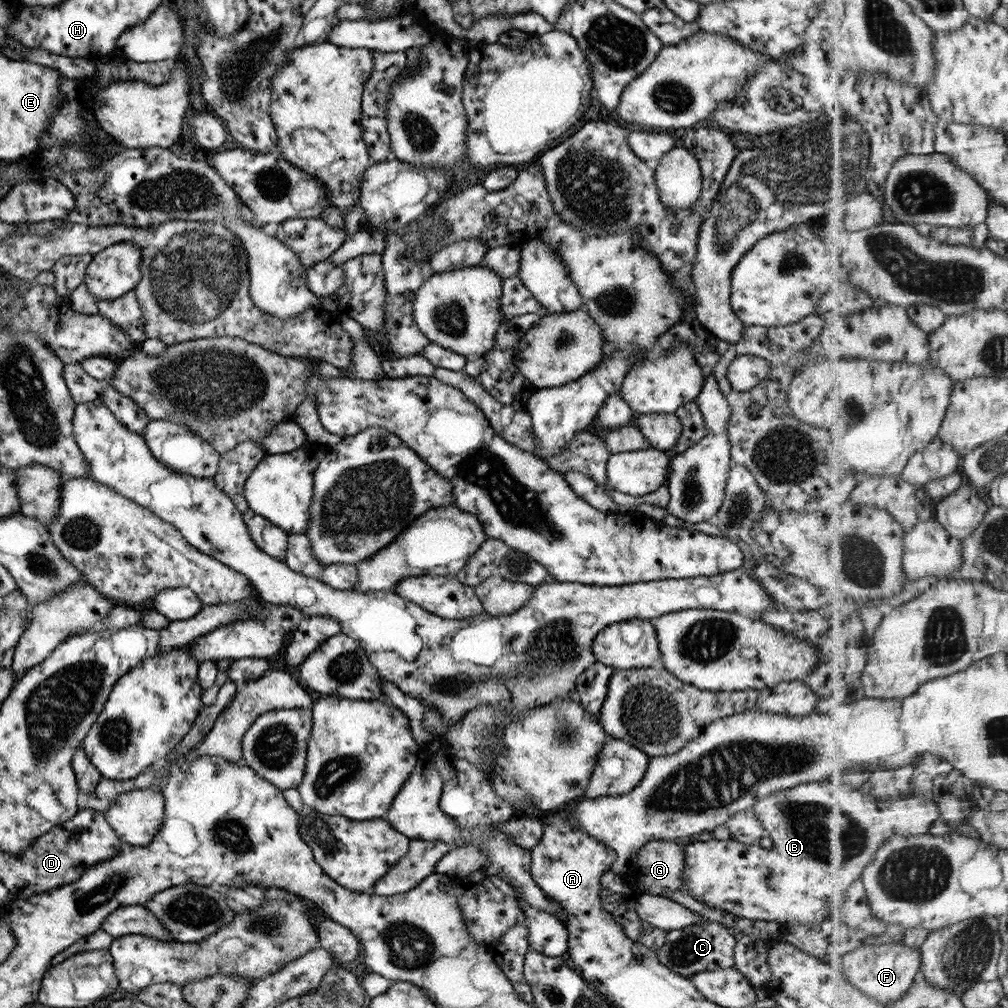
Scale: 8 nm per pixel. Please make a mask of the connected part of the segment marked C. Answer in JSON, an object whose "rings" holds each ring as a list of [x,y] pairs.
{"rings":[[[706,921],[687,928],[666,931],[664,945],[656,950],[659,964],[663,964],[674,974],[691,977],[697,972],[715,968],[729,968],[733,964],[734,936],[731,929]]]}

